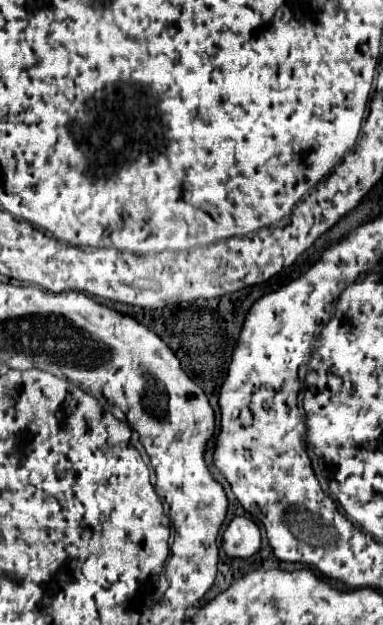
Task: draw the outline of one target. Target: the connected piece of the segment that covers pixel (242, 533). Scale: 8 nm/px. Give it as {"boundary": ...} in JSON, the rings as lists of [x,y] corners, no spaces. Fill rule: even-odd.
{"boundary":[[[237,516],[229,522],[223,532],[223,550],[231,558],[249,558],[261,546],[261,532],[259,526],[245,516]]]}

